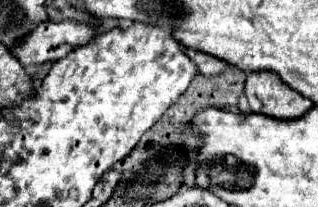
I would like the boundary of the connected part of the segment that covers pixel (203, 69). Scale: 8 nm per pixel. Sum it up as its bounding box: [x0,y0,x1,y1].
[182,48,228,76]

